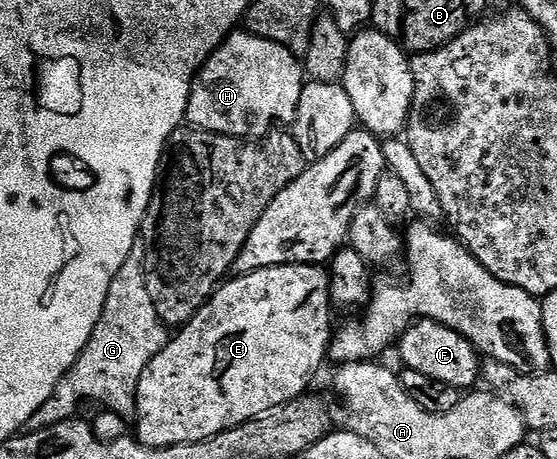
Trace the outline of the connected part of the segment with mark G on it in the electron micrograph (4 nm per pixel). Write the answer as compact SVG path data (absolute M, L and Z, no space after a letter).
M136 240L126 263L122 263L122 271L114 275L110 283L110 291L106 295L106 303L102 307L102 315L86 343L86 347L78 355L78 359L72 365L72 369L54 387L54 395L42 403L42 407L28 421L27 428L33 433L42 431L48 425L57 425L63 421L71 421L77 416L76 408L88 401L101 401L103 408L110 412L117 413L125 419L135 418L136 396L138 395L138 383L142 371L165 347L170 340L169 330L163 321L160 320L158 311L154 311L154 299L150 295L150 287L146 287L146 275L144 274L144 260L146 251L143 240Z

